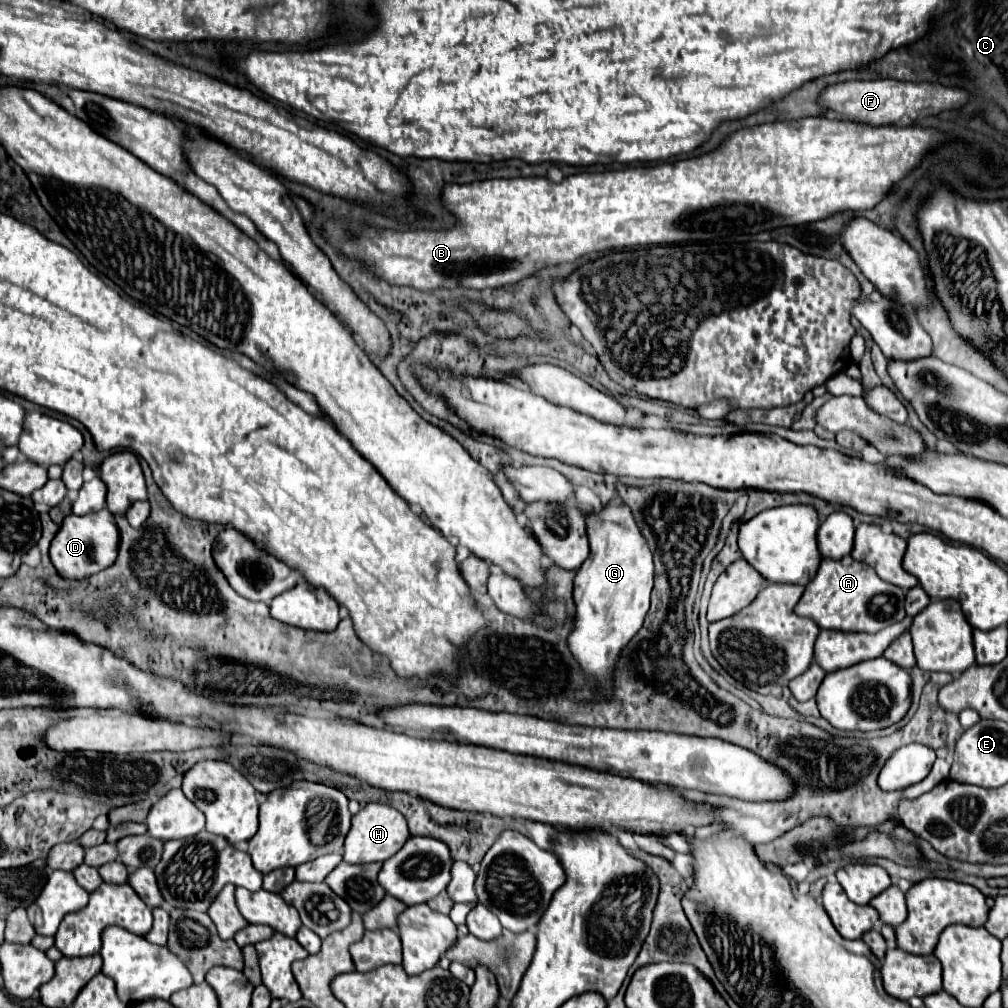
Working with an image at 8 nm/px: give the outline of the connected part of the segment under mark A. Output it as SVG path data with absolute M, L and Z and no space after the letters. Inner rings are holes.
M850 555L842 559L826 557L816 577L806 585L806 591L796 605L796 613L802 617L812 617L820 629L876 633L906 617L904 599L904 591L882 581L870 565L856 561ZM878 597L882 597L882 601Z

